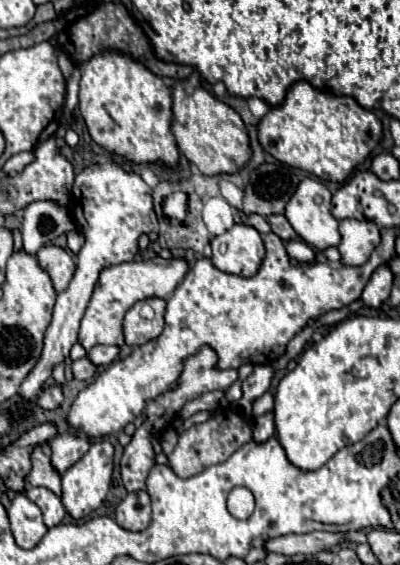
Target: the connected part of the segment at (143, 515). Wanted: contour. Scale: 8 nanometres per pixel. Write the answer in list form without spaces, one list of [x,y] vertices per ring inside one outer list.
[[[147,490],[129,492],[117,506],[115,520],[125,530],[145,530],[151,522],[151,500]]]

